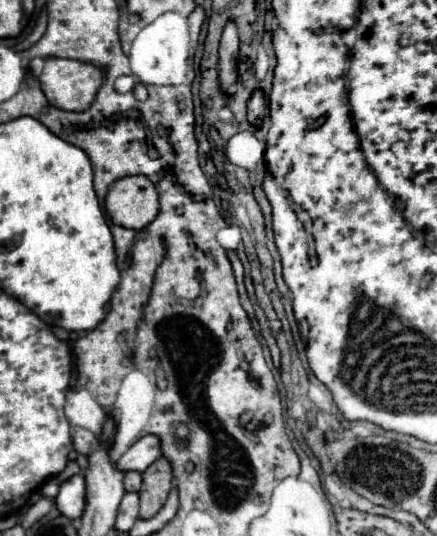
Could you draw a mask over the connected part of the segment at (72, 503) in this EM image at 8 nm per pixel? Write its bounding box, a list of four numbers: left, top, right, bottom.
[55,475,85,519]

